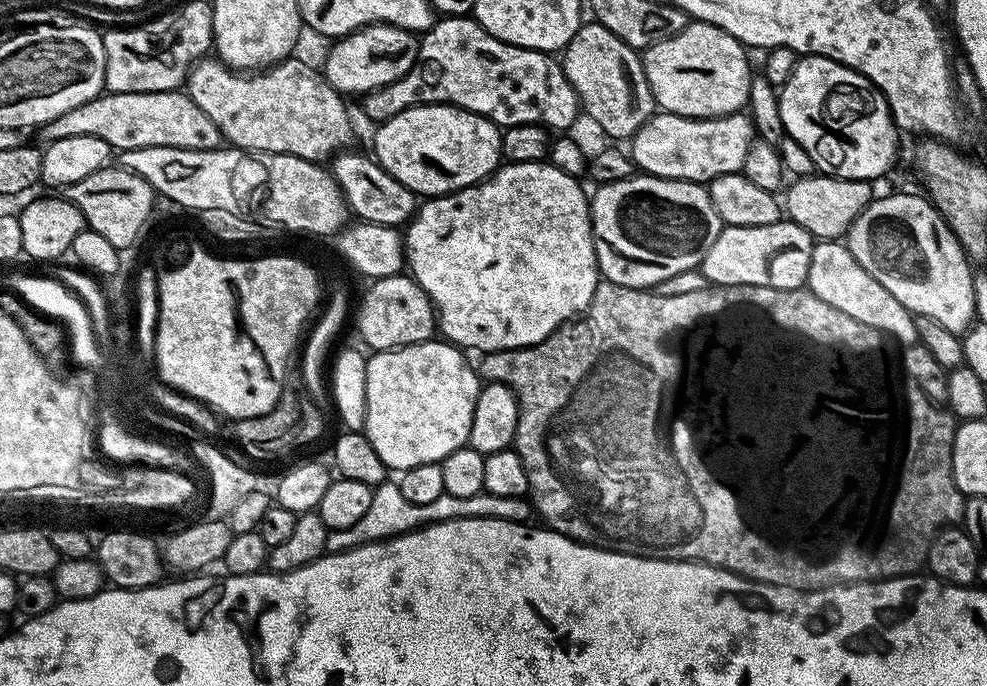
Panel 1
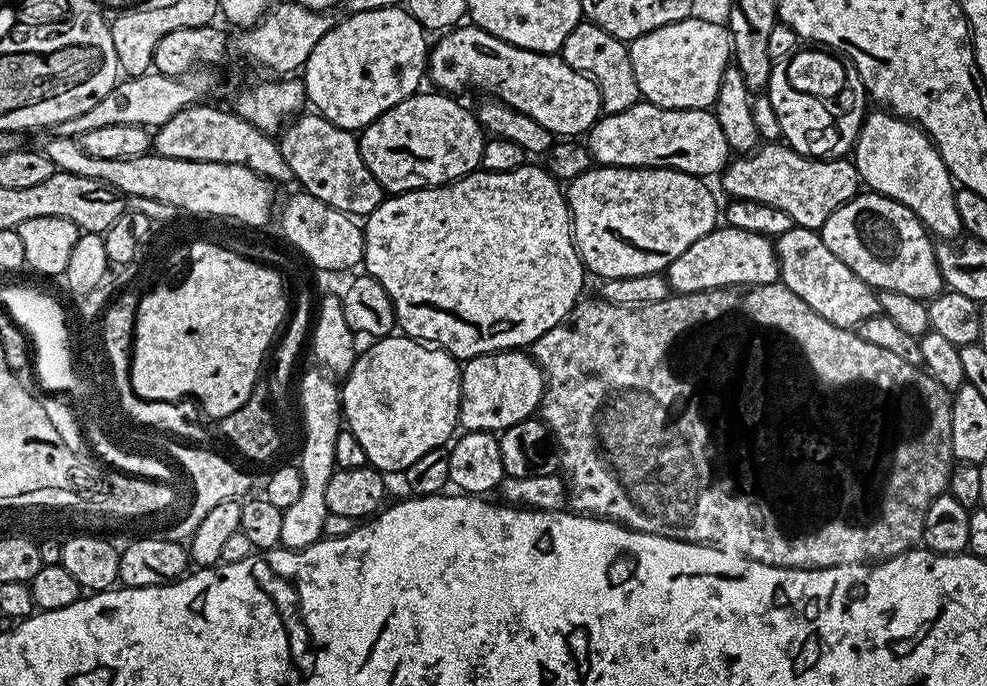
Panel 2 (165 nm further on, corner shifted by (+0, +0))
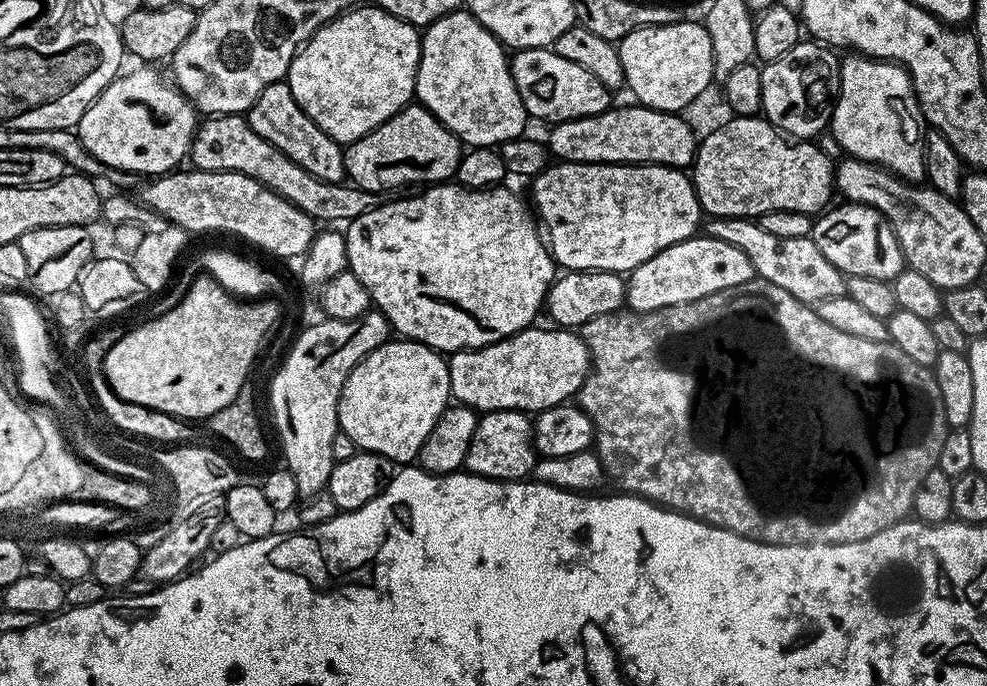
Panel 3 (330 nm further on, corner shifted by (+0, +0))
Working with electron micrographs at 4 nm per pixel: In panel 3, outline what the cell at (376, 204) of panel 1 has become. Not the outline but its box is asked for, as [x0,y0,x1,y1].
[246,81,345,183]

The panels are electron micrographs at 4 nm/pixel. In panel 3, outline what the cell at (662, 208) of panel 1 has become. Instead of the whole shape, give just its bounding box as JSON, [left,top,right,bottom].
[531,162,702,274]

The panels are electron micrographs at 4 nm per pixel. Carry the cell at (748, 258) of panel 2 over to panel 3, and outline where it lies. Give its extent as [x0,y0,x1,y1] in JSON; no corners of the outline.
[626,234,756,312]

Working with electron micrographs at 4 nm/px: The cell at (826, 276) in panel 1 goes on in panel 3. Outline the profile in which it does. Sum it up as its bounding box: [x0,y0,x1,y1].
[707,218,845,306]

